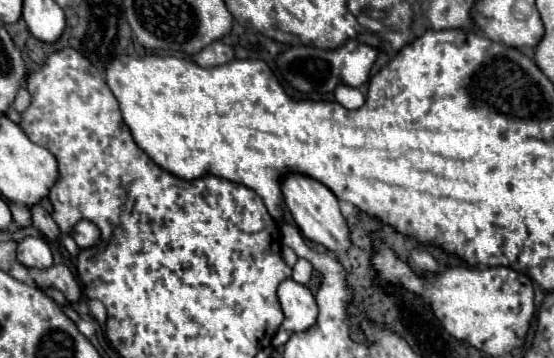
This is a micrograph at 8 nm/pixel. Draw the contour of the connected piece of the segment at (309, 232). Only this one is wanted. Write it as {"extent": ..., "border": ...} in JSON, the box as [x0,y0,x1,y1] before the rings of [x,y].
{"extent":[282,175,352,253],"border":[[[288,175],[282,179],[282,193],[284,193],[284,201],[298,225],[298,229],[302,231],[302,235],[314,243],[324,245],[328,251],[332,253],[346,253],[352,245],[350,241],[350,229],[346,225],[346,219],[340,213],[340,205],[336,195],[322,183],[318,183],[312,177],[306,175]]]}

